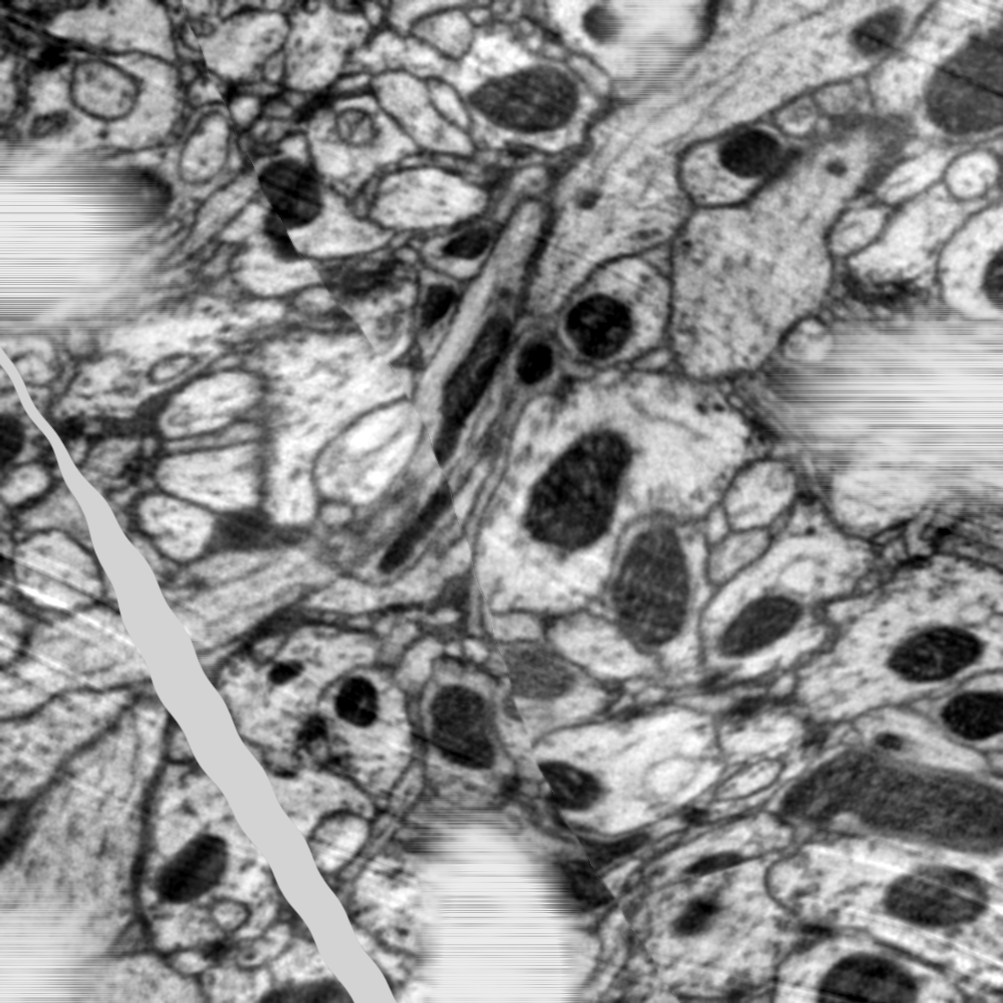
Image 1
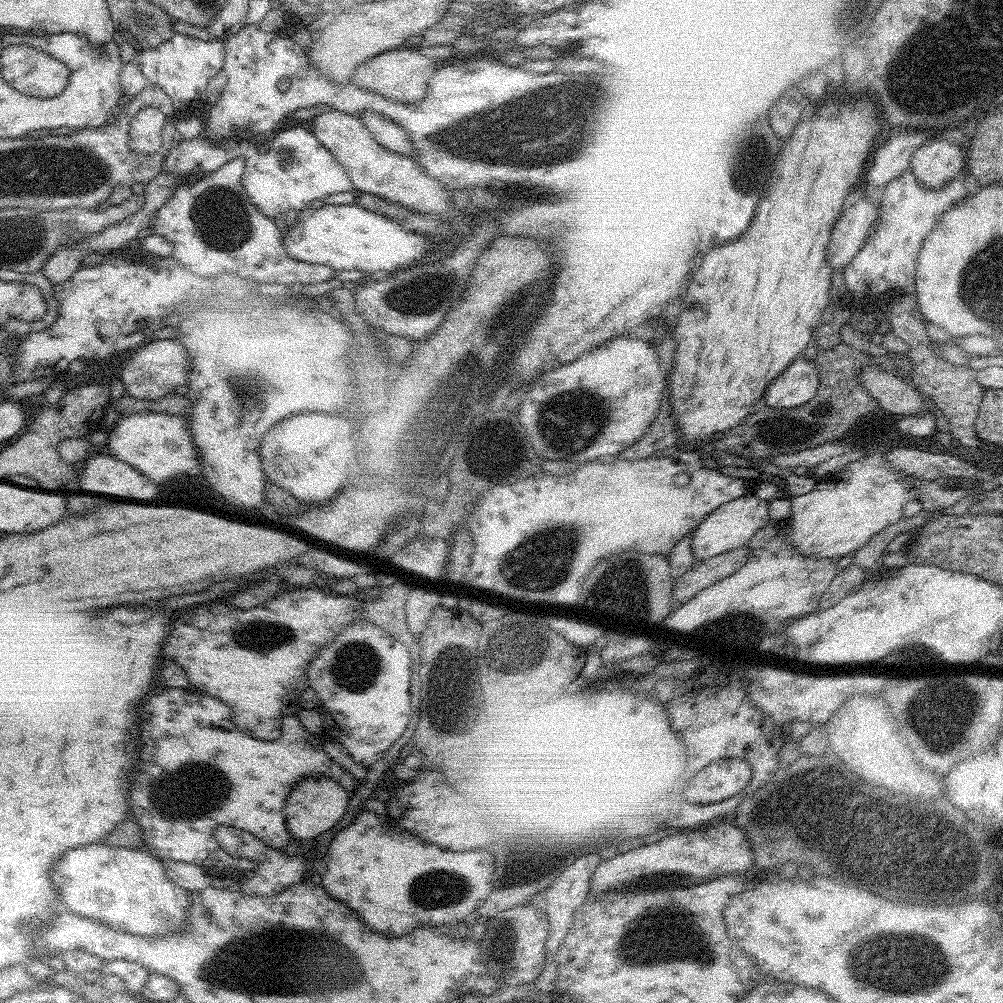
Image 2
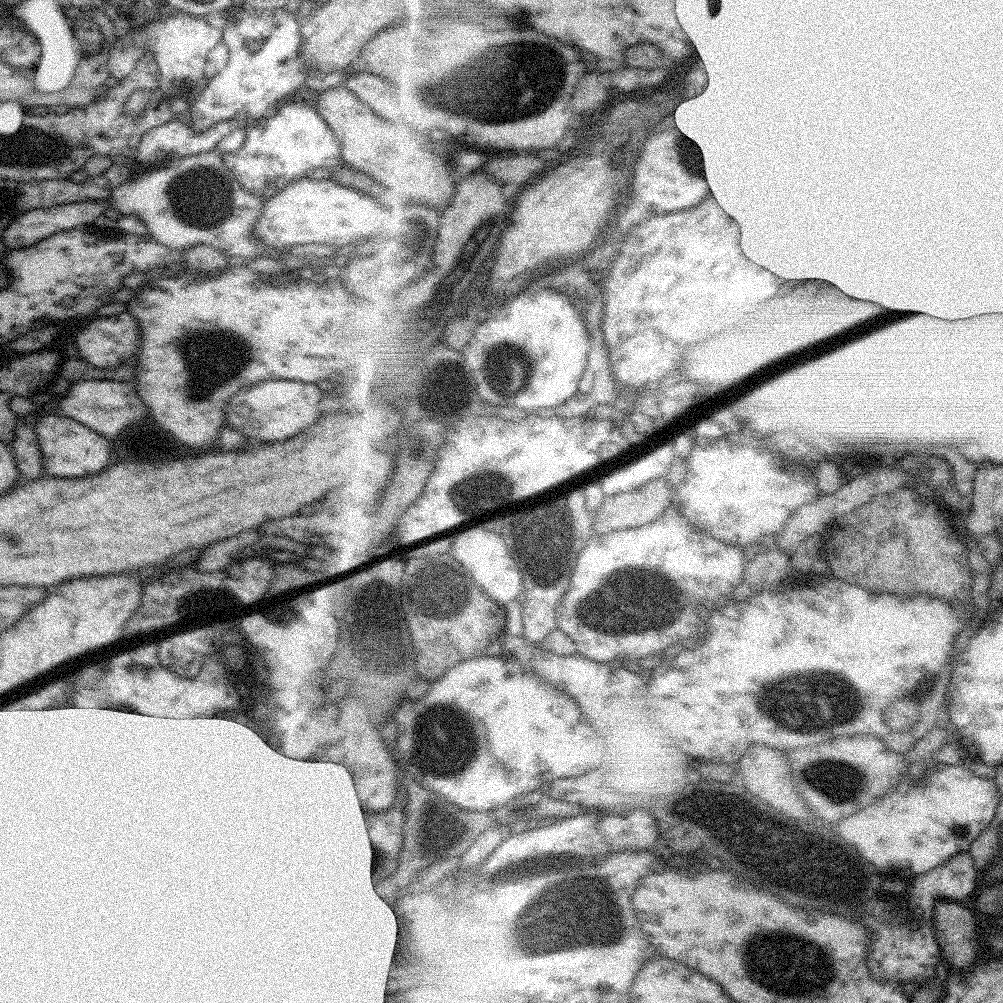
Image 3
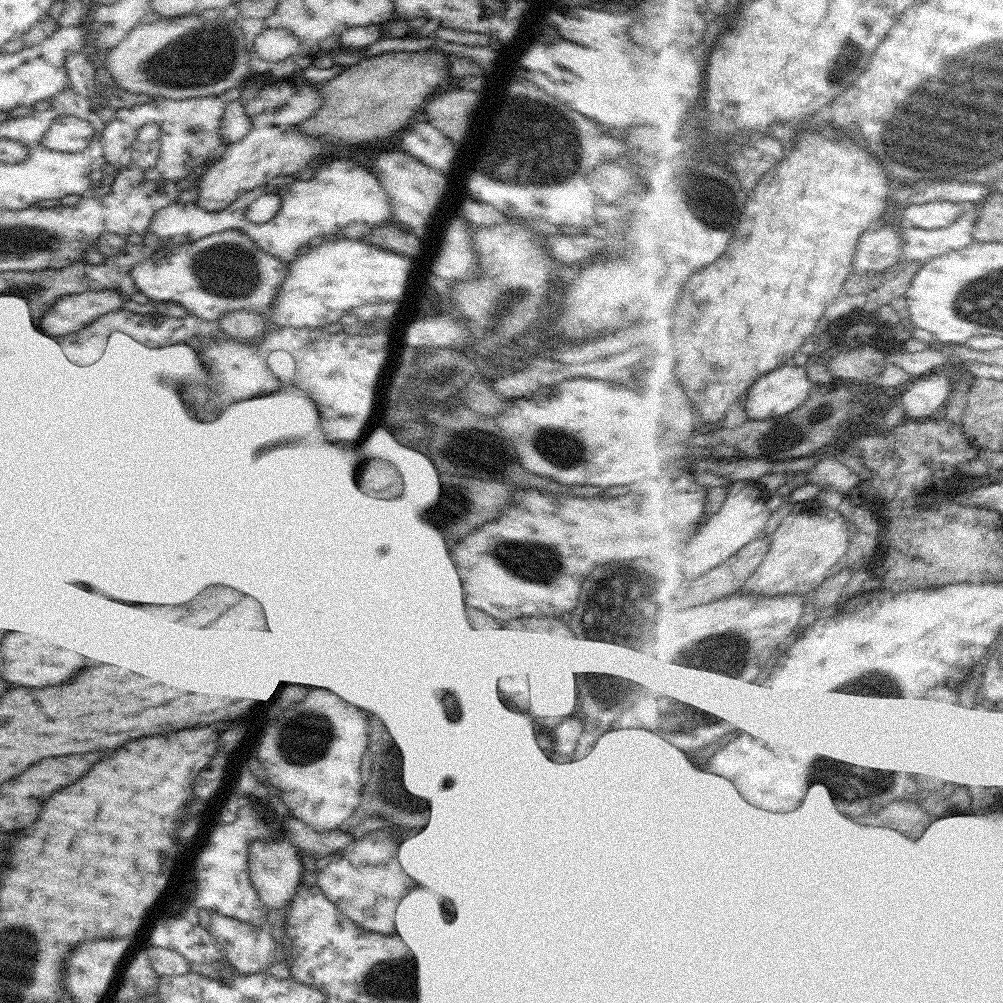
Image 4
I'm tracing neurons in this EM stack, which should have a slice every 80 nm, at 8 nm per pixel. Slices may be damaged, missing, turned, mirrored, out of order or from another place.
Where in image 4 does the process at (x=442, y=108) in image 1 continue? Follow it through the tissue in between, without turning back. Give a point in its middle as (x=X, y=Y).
(x=423, y=141)

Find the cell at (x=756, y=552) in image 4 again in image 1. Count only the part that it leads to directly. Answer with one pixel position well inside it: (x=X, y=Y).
(x=725, y=559)

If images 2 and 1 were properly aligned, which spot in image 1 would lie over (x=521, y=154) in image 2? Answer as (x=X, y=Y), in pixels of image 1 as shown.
(x=523, y=119)

